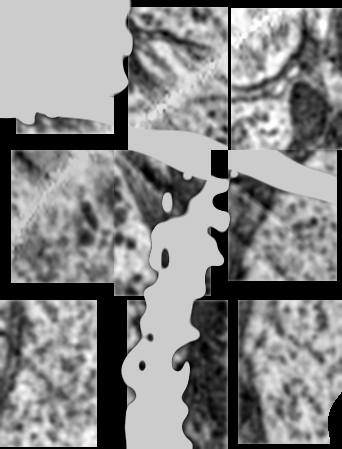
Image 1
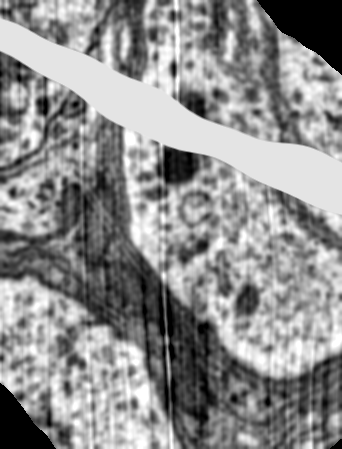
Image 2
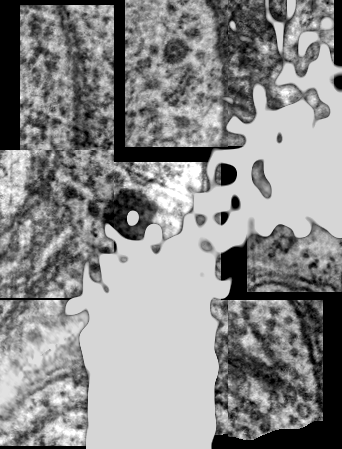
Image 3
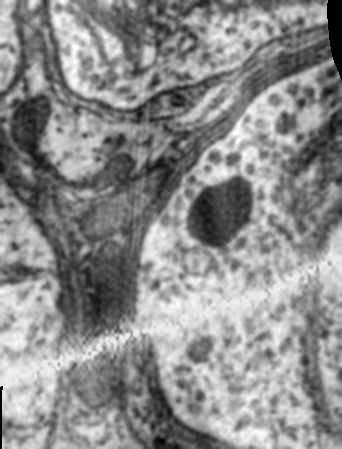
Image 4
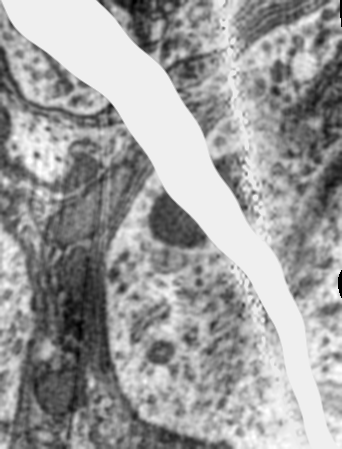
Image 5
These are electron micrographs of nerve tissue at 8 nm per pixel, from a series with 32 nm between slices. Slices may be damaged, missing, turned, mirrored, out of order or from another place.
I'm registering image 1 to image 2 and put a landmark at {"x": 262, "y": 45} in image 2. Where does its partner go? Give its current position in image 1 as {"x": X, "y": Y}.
{"x": 29, "y": 157}

